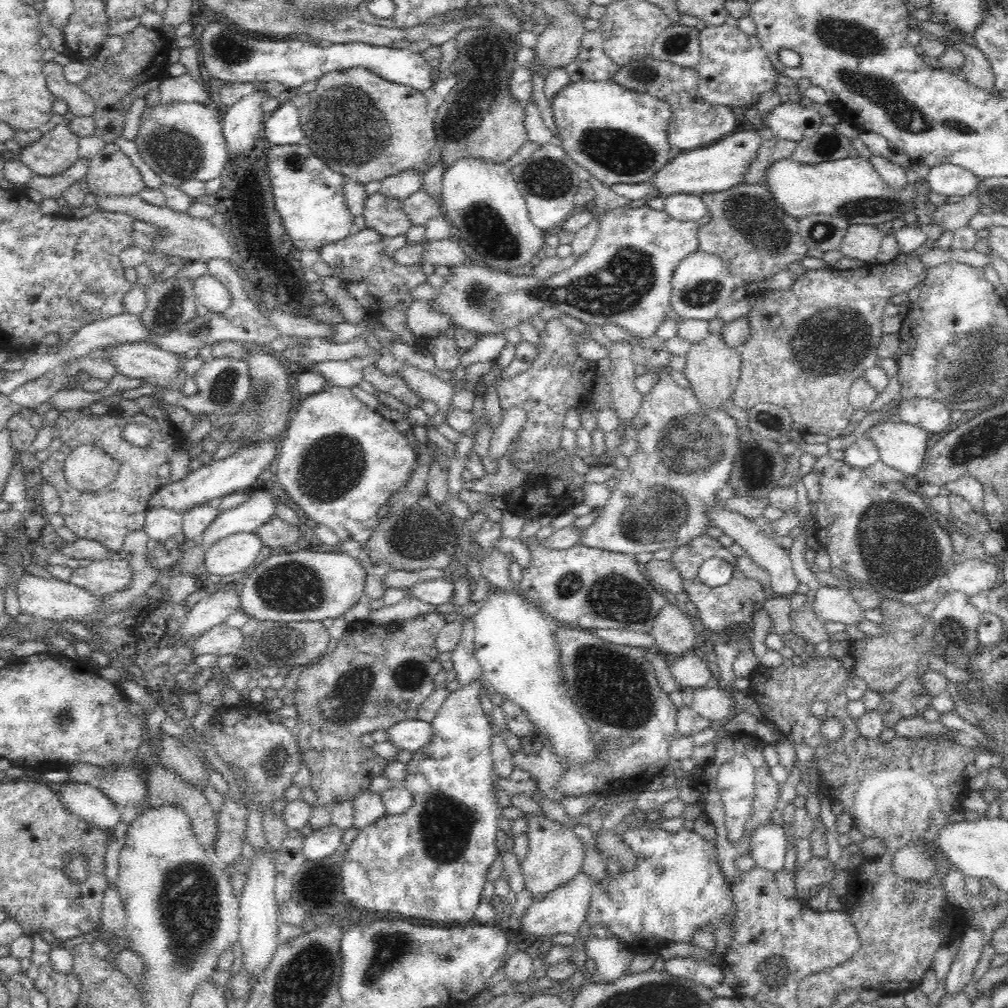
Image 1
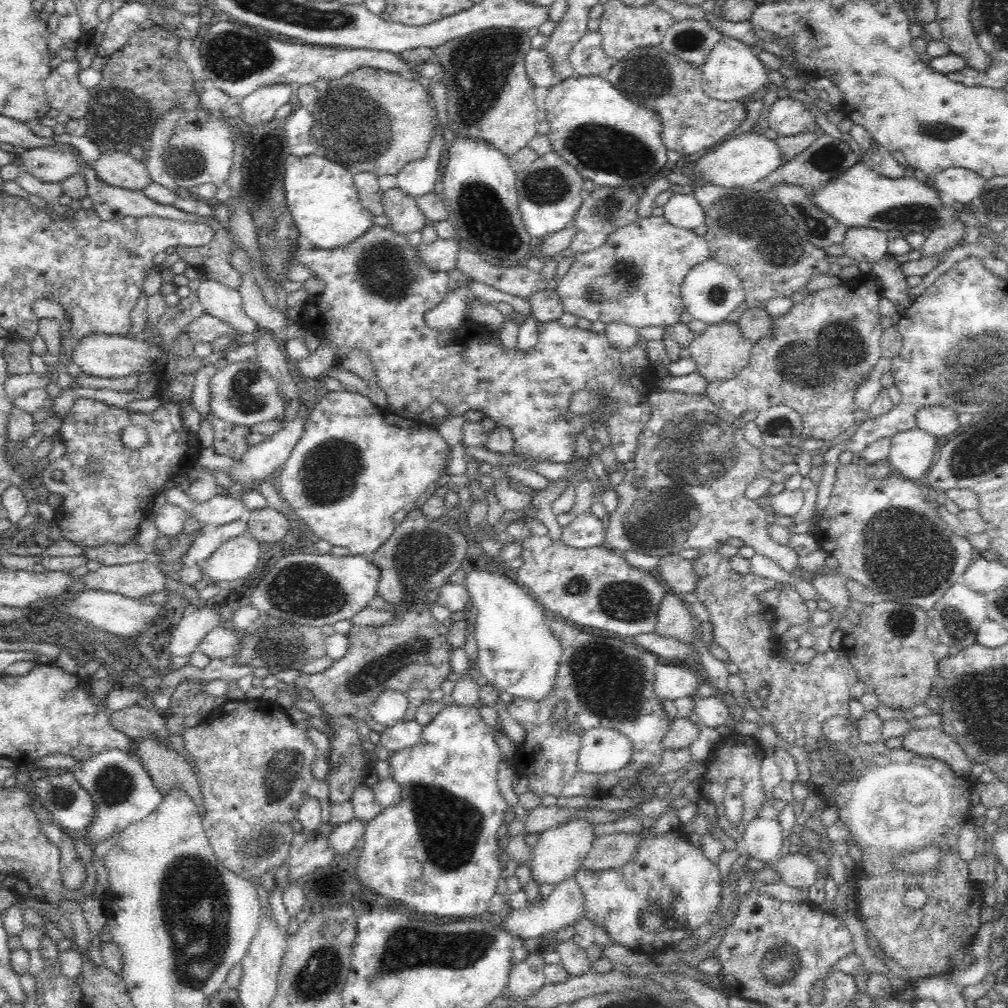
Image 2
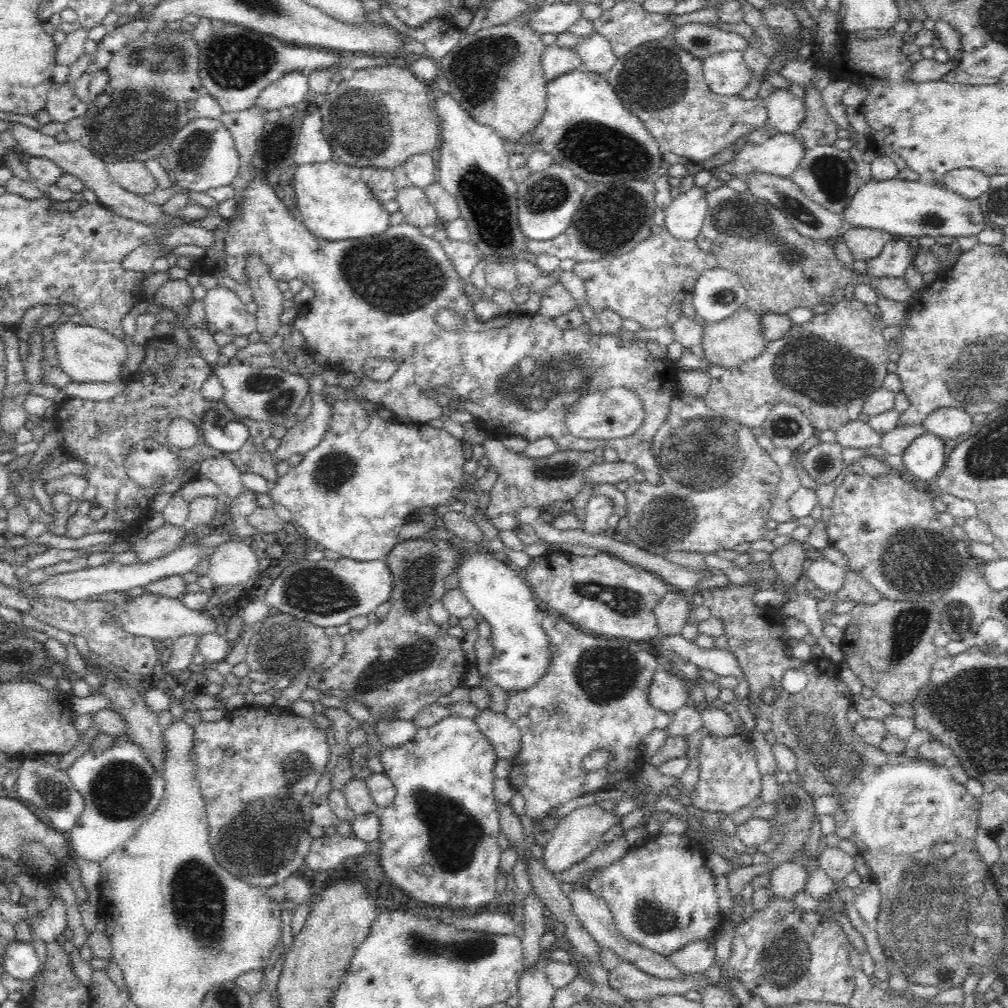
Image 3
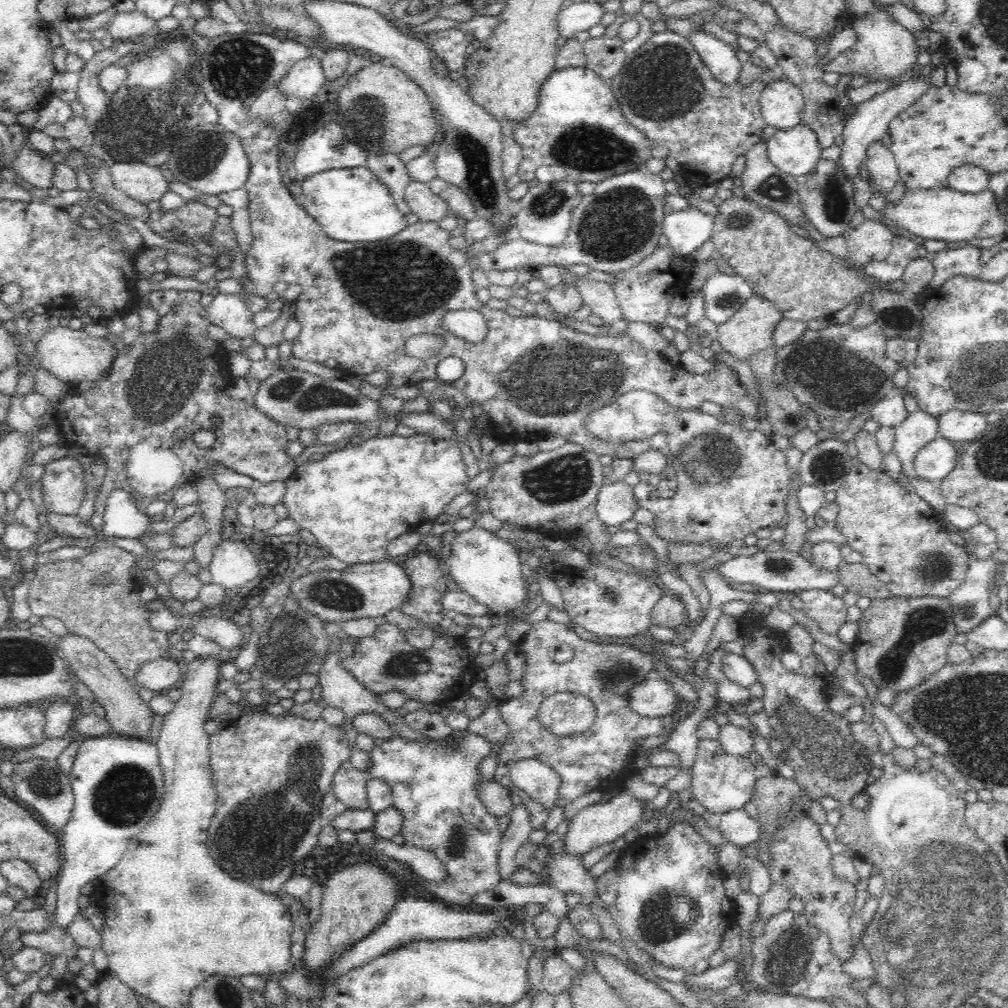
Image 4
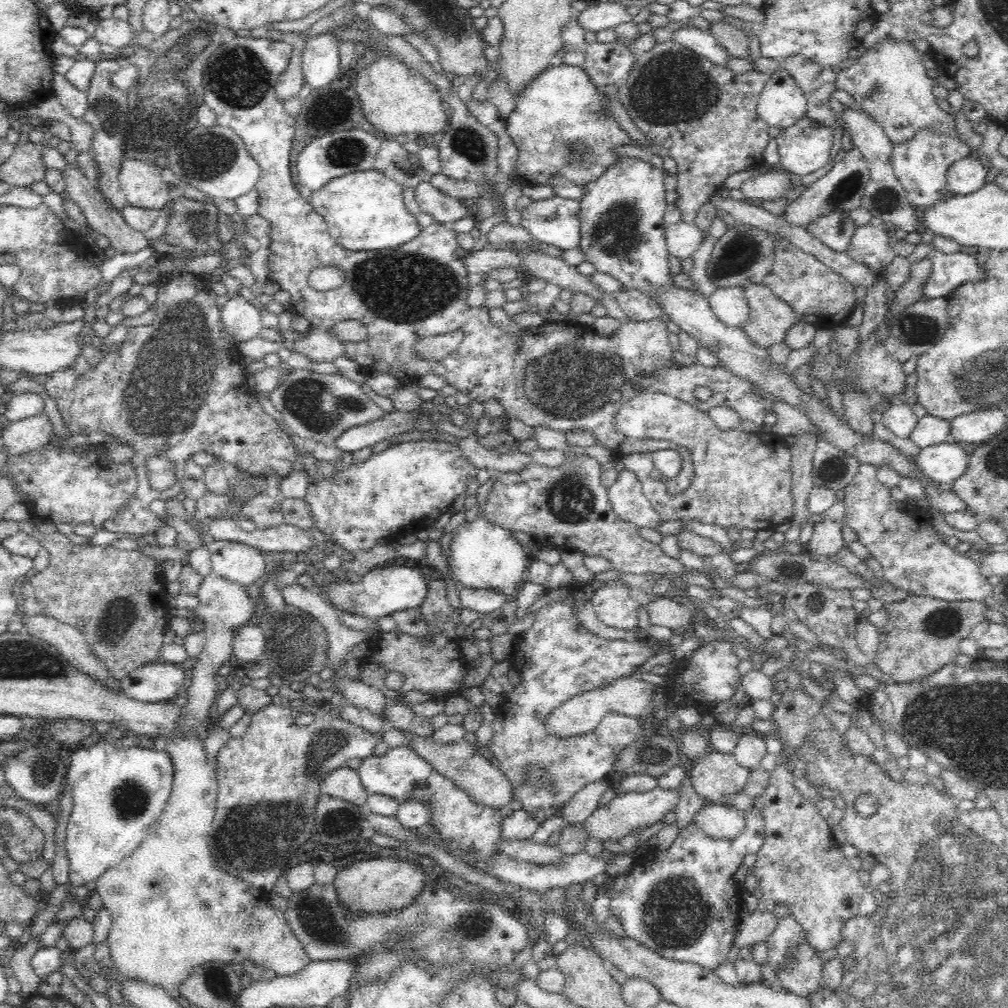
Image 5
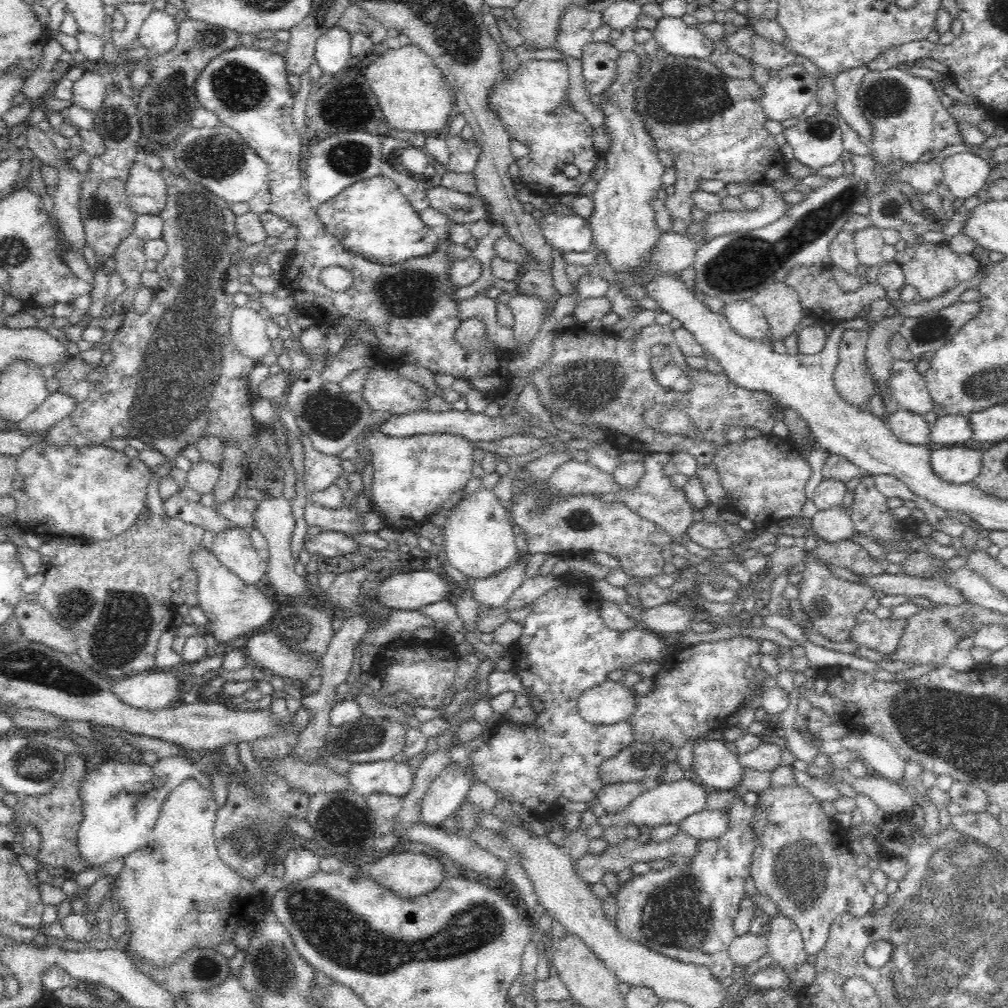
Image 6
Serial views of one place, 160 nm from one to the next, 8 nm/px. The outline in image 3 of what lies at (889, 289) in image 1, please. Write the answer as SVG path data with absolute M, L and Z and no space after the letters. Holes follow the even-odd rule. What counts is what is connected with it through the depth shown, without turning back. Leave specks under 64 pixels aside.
M843 298L830 306L826 314L814 315L810 322L794 325L786 336L769 342L762 354L744 364L727 368L712 364L703 355L700 361L712 376L712 388L705 396L705 403L710 410L749 429L763 427L763 422L774 407L790 403L793 407L798 407L817 430L838 430L848 421L858 419L866 399L876 390L885 388L883 383L890 360L883 339L884 329L876 316L868 312L864 303L855 298L851 301Z

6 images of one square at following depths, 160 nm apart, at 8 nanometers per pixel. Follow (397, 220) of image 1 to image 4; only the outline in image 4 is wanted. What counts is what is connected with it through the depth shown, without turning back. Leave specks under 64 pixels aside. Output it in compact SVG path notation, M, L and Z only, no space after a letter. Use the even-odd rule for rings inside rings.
M414 181L406 188L405 199L411 213L416 214L420 221L440 222L451 214L445 200L420 182Z

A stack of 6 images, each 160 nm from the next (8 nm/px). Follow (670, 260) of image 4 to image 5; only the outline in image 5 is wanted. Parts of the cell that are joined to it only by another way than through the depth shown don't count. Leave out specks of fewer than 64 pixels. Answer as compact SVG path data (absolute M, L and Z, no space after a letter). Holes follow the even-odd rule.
M624 288L620 294L614 295L614 297L630 321L649 321L658 319L662 315L660 305L642 291Z

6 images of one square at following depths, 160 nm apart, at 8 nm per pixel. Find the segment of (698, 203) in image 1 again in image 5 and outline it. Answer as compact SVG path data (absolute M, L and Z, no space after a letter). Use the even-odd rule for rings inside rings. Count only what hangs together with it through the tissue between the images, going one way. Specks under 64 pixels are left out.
M680 220L665 228L667 252L681 261L692 258L703 242L703 233L695 223Z

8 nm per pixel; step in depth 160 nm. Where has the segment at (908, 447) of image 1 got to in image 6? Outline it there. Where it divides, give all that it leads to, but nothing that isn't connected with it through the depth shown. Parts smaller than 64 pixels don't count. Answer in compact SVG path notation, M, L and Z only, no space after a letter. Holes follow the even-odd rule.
M944 446L931 451L934 474L943 481L964 484L974 480L982 470L983 453L964 446Z

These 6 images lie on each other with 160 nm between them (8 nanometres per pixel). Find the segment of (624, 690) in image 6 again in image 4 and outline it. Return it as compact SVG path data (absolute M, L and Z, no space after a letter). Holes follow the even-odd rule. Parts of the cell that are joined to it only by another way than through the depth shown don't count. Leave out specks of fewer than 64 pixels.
M652 674L634 684L628 694L628 707L635 714L646 718L669 717L676 709L679 697L673 687ZM553 694L539 706L540 726L559 738L590 730L597 718L595 704L584 694Z

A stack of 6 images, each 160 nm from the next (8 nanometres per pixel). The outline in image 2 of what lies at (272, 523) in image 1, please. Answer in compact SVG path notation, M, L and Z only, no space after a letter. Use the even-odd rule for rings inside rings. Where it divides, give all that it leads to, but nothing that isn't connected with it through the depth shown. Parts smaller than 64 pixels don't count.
M272 506L254 509L247 520L247 530L259 542L278 542L288 532L289 512L274 510Z

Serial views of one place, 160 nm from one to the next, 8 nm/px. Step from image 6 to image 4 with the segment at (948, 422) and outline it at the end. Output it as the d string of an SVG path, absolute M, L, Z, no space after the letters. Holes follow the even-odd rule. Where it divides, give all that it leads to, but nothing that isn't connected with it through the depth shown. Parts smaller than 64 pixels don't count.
M922 409L910 413L906 420L895 428L895 454L903 466L902 481L914 482L917 476L914 468L915 454L929 442L941 436L938 419Z

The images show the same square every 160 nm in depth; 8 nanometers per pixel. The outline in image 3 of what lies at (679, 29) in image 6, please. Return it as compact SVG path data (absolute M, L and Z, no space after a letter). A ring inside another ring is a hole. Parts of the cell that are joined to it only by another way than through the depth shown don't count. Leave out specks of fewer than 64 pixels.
M729 50L703 58L703 77L710 91L724 96L741 94L752 76L742 55L742 51Z

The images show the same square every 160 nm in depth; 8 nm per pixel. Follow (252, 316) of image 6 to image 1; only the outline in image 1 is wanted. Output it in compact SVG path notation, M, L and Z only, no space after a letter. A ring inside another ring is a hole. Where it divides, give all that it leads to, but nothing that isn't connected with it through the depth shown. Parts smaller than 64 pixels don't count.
M210 274L193 280L193 290L196 300L206 306L210 313L222 314L232 304L228 287Z

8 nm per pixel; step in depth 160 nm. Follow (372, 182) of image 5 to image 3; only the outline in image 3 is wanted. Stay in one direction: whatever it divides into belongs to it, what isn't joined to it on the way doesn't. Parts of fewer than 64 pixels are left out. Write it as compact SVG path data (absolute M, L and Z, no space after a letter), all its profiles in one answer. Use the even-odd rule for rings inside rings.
M338 160L296 167L294 178L298 214L314 237L329 242L377 236L392 226L391 214L362 180L361 168Z

